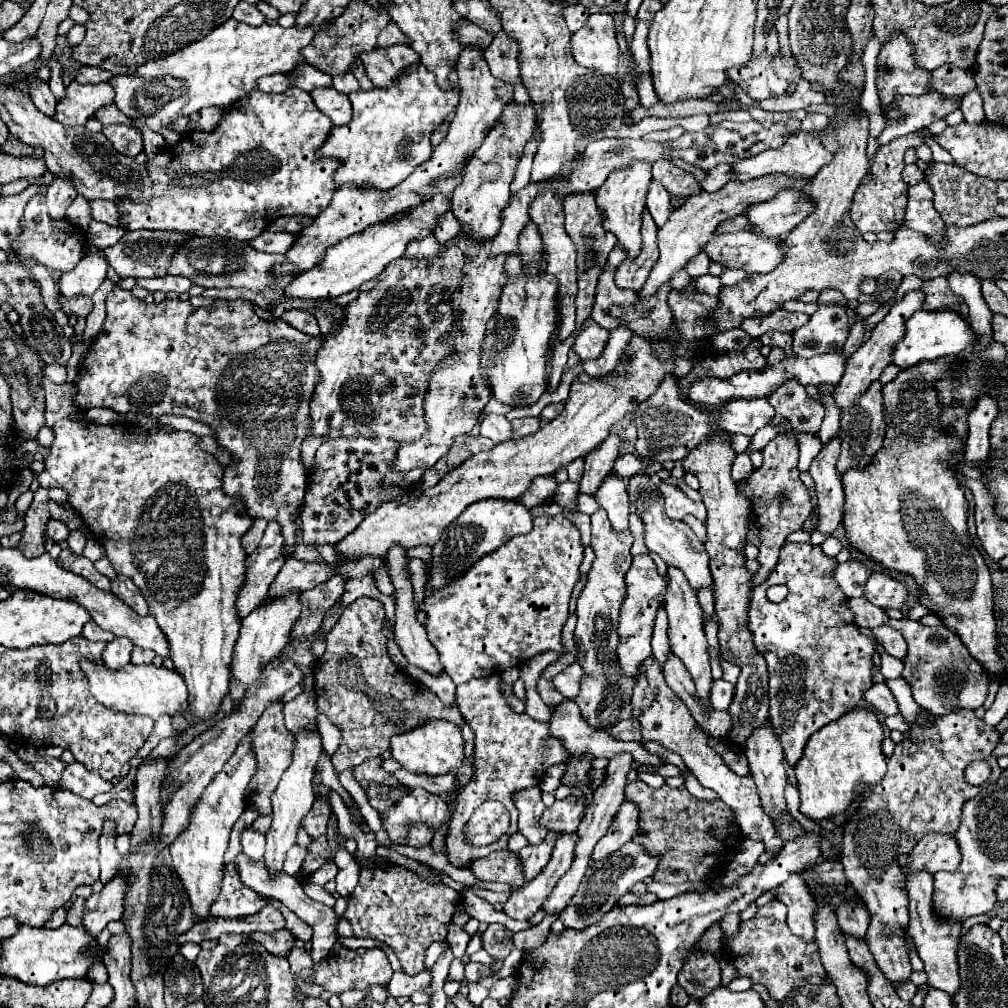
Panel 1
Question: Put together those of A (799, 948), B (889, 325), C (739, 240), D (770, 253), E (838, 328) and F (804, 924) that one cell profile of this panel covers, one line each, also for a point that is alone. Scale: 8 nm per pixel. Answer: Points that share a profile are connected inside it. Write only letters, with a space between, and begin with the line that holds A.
A
B
C D
E
F

